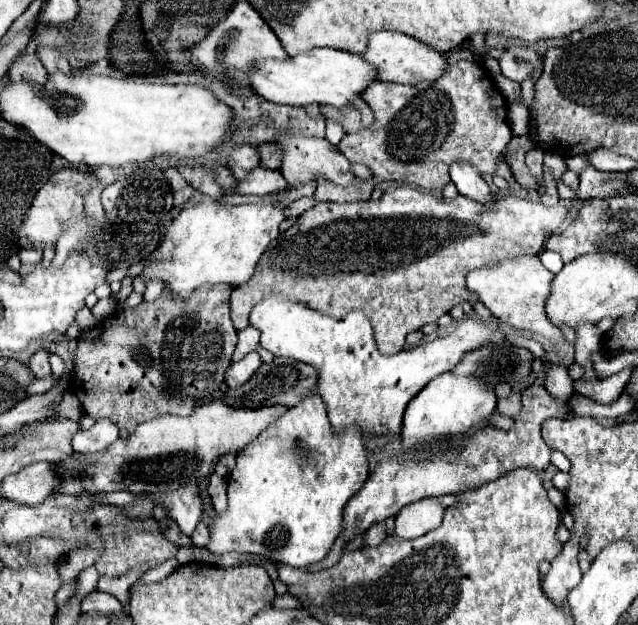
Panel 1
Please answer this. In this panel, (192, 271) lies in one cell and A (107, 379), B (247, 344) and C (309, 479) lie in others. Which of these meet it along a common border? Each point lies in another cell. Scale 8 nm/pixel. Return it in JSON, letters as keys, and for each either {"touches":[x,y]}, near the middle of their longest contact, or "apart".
{"A":{"touches":[196,288]},"B":"apart","C":"apart"}

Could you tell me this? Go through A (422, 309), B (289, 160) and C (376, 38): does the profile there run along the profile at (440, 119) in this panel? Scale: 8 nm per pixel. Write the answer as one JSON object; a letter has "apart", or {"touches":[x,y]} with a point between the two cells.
{"A":{"touches":[344,203]},"B":{"touches":[333,181]},"C":{"touches":[417,83]}}

